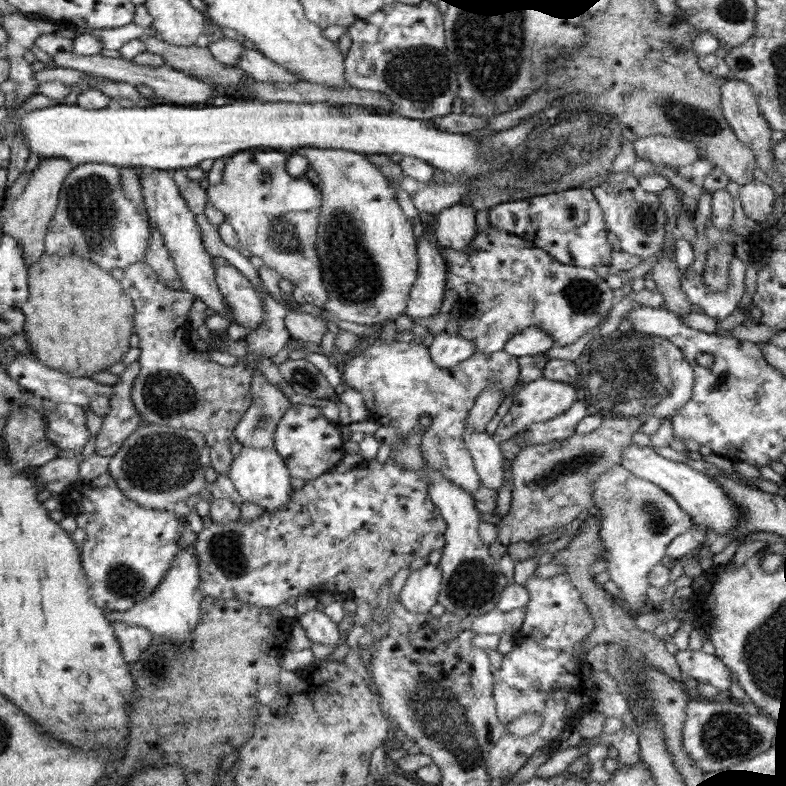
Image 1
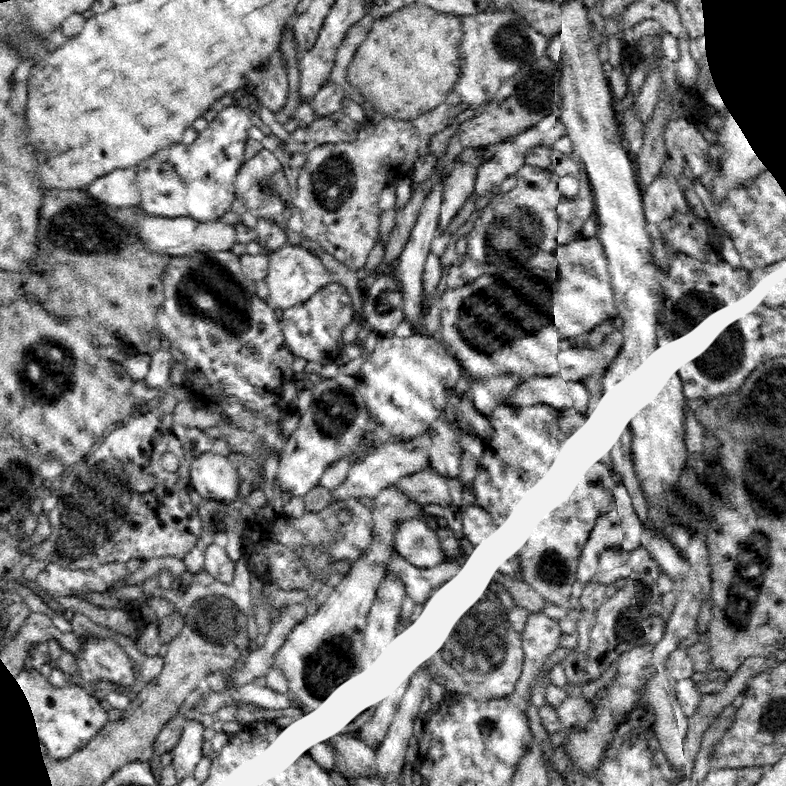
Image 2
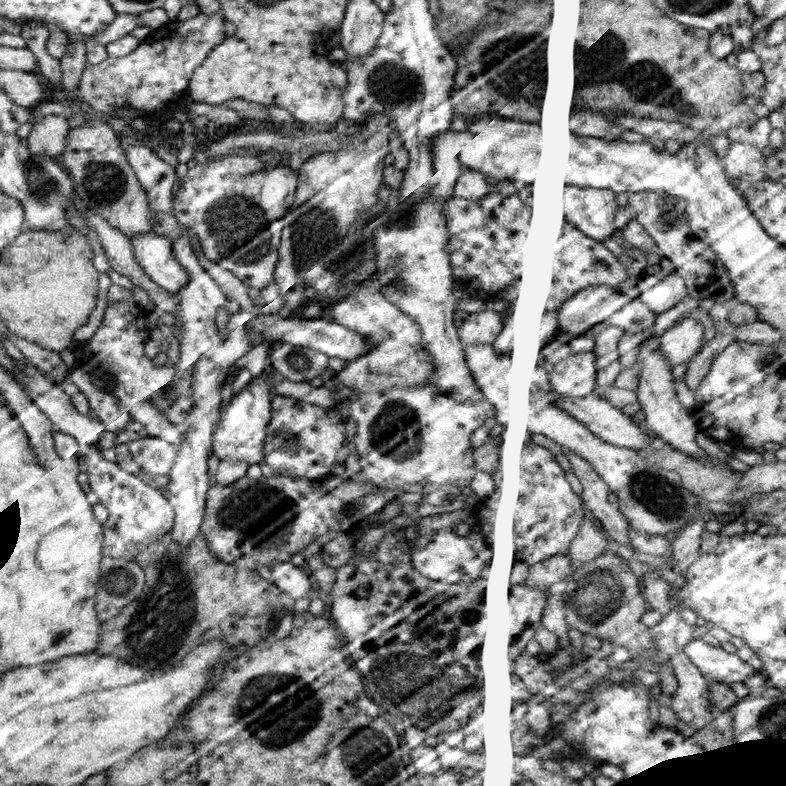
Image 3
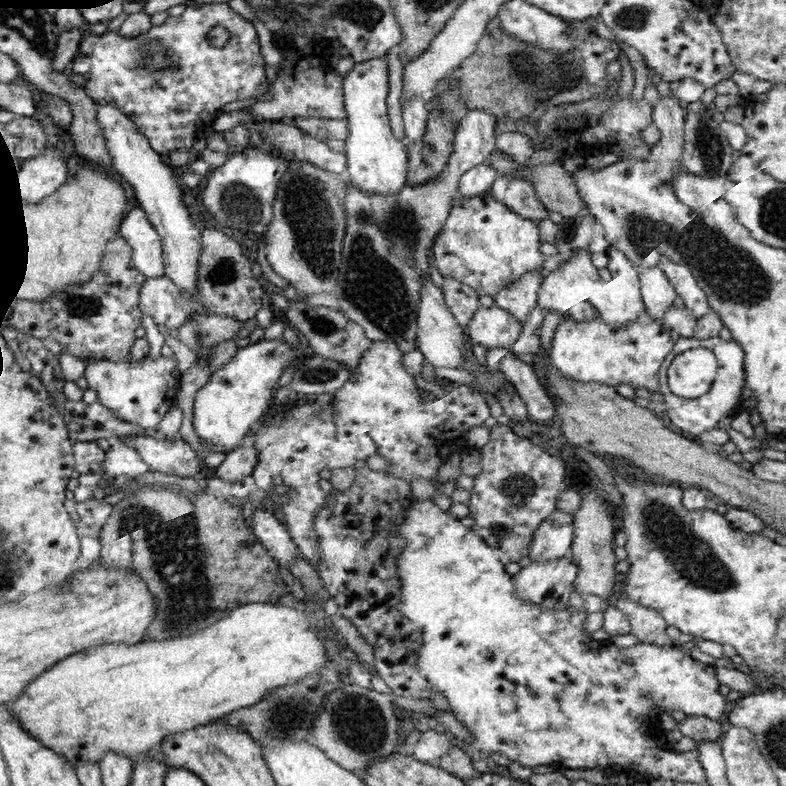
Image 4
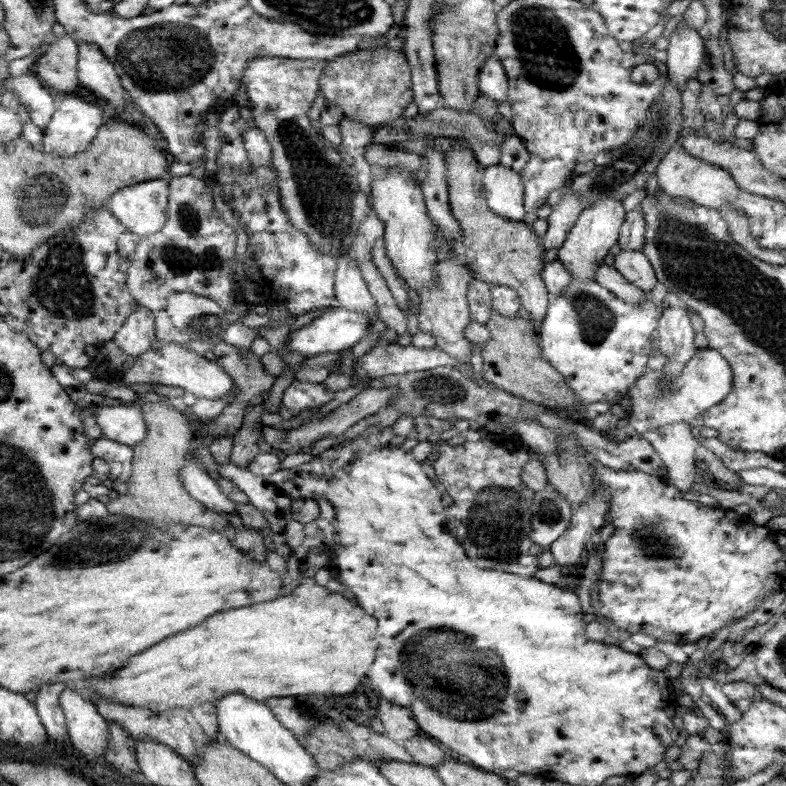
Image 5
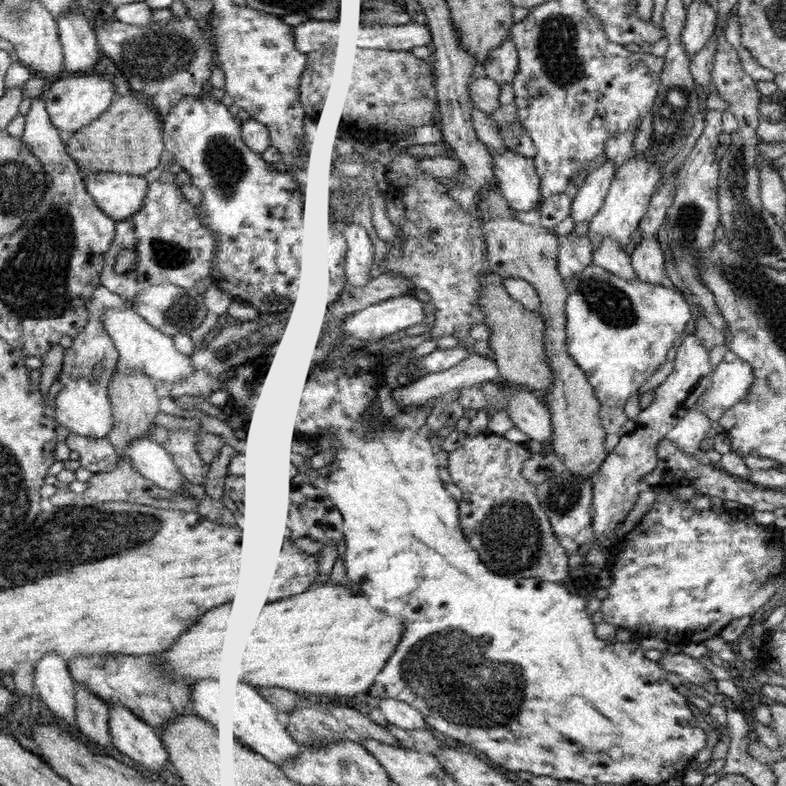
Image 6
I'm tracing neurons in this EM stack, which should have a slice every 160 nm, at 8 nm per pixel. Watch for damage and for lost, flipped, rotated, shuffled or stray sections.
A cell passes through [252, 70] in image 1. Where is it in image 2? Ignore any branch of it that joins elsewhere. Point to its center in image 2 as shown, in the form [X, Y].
[664, 197]

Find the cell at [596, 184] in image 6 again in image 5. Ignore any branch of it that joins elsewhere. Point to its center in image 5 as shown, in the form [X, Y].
[564, 216]

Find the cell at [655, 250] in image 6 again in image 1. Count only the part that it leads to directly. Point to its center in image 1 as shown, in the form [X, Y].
[629, 374]

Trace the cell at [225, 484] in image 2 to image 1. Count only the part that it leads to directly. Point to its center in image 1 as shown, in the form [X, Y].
[420, 594]

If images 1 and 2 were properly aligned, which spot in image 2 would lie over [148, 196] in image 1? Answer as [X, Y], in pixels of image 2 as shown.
[521, 111]

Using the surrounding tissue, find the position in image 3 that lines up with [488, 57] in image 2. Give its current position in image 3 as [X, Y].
[62, 225]

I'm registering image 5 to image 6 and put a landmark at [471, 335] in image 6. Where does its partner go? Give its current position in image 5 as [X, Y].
[451, 332]

